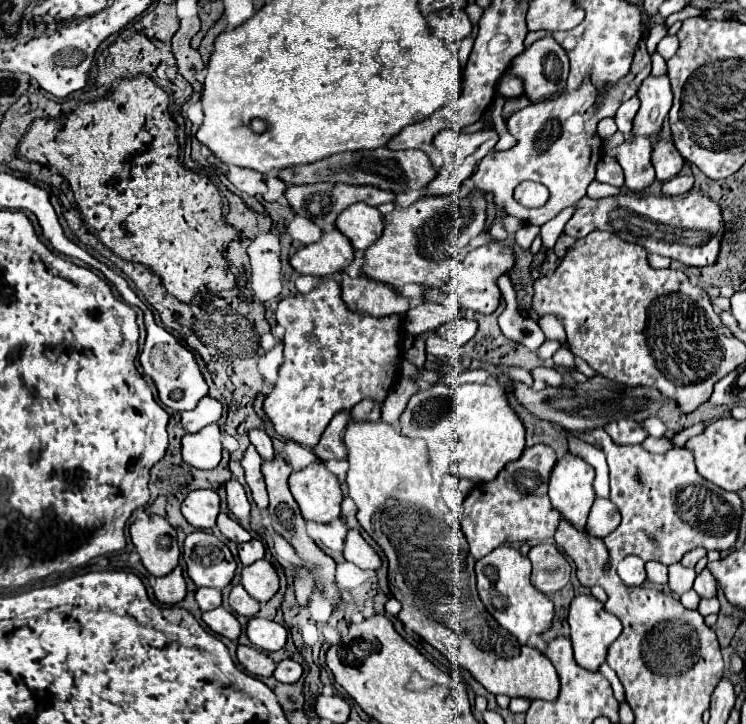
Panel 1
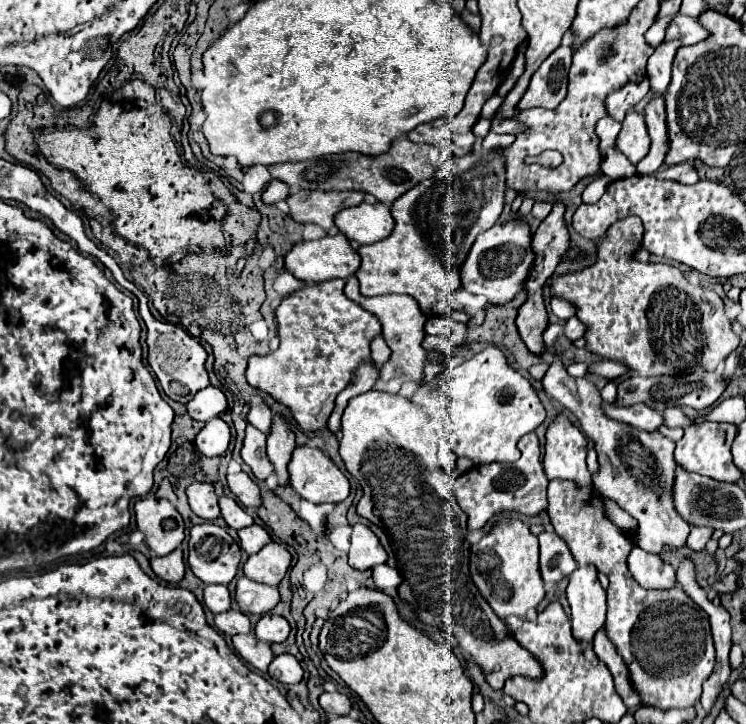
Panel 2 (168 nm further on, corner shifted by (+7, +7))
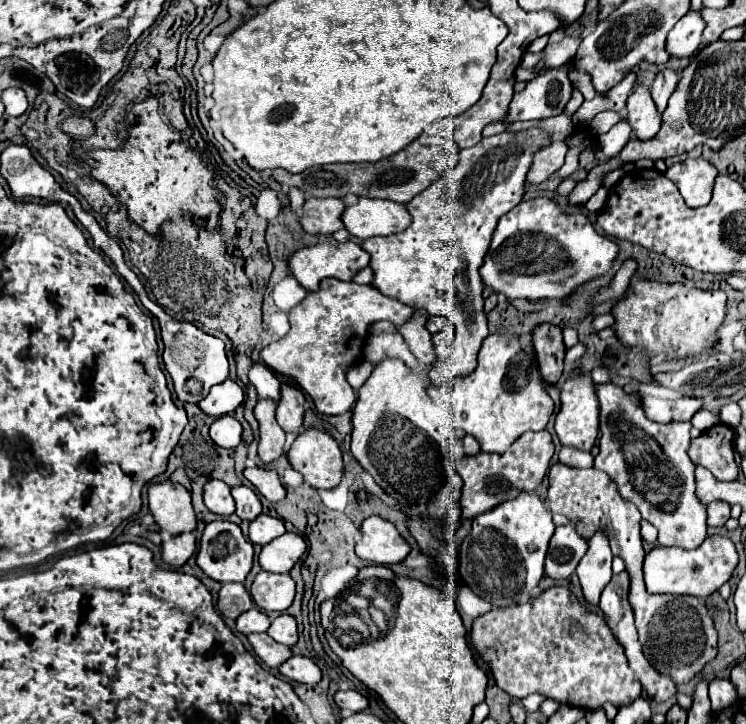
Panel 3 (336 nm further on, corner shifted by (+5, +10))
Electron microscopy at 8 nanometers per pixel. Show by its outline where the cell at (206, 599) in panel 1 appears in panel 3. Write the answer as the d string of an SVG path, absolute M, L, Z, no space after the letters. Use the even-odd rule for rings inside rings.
M223 584L217 598L217 610L225 616L235 620L241 612L253 608L253 600L243 584Z

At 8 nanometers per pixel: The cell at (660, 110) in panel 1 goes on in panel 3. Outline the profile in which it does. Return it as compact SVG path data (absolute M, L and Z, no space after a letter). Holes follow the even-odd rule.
M699 12L685 14L667 34L665 42L667 54L677 60L687 58L699 48L701 32L703 32L703 18L699 18Z

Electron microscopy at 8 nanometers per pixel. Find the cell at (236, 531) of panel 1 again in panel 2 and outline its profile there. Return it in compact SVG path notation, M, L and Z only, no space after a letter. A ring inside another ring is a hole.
M223 495L223 497L219 499L219 505L221 505L221 515L223 515L225 523L227 523L231 529L237 529L237 531L239 531L239 529L255 523L253 517L237 503L235 497Z

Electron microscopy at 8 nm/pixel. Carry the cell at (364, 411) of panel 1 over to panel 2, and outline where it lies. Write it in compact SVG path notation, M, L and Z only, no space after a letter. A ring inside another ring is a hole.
M349 277L345 283L345 295L357 303L361 303L367 311L375 313L381 321L383 327L383 337L387 341L387 345L391 347L391 359L381 367L381 379L375 383L373 389L379 391L387 391L387 393L397 393L401 389L401 385L405 381L415 381L415 383L423 383L423 367L425 367L425 349L421 347L421 341L425 337L423 325L425 325L425 317L417 305L417 301L413 301L413 297L409 295L381 295L381 297L361 297L359 293L359 285L357 285L357 277Z

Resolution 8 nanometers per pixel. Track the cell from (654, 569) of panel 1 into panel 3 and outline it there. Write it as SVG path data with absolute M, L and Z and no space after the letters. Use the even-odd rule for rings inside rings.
M595 384L599 402L599 454L595 468L605 472L617 486L617 492L627 502L633 502L641 516L659 532L661 546L681 546L693 550L707 536L707 512L695 498L695 466L687 458L687 442L691 440L689 422L651 422L635 396L625 394L619 386Z

